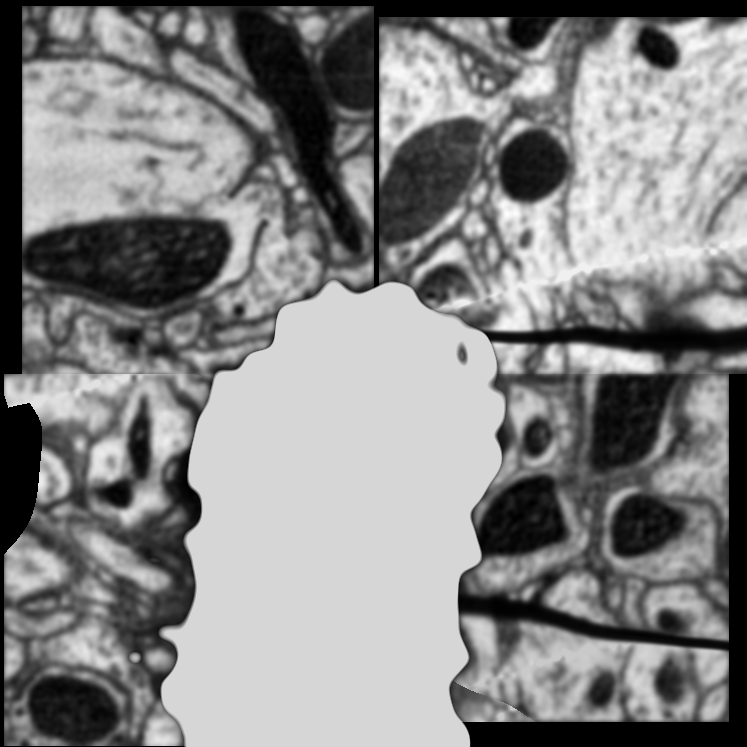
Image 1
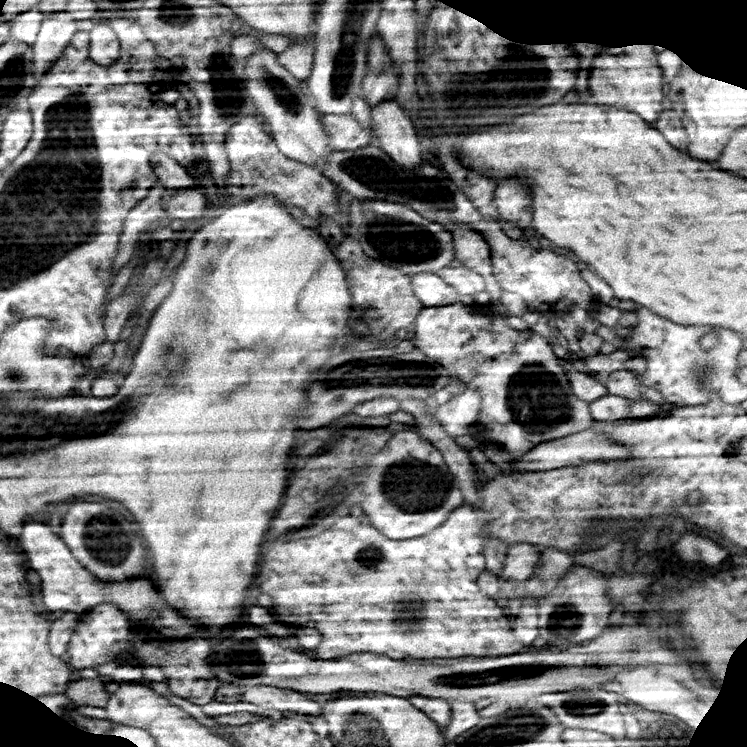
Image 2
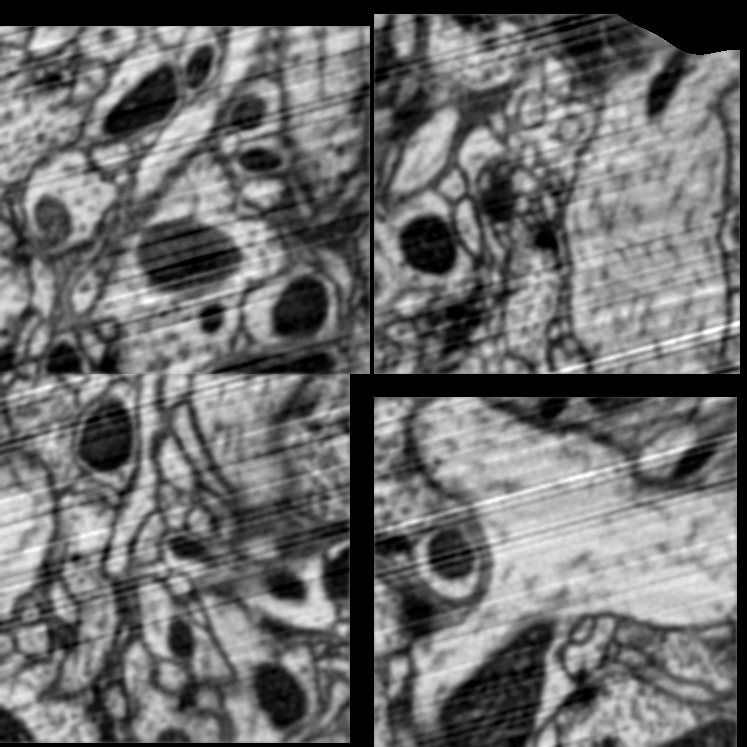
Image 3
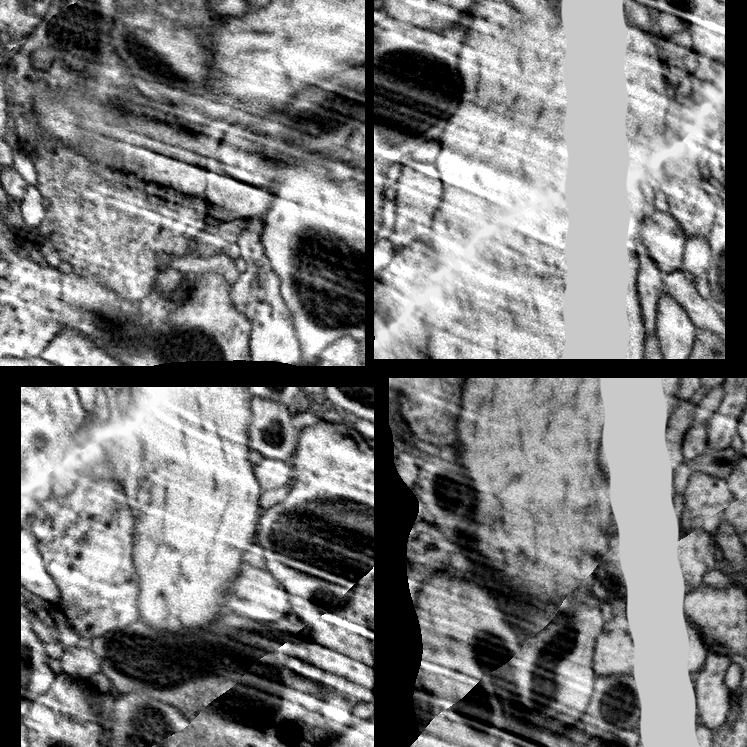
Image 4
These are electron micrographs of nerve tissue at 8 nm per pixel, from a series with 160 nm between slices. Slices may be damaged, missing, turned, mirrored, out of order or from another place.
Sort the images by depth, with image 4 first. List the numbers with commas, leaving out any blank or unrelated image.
4, 3, 2, 1

